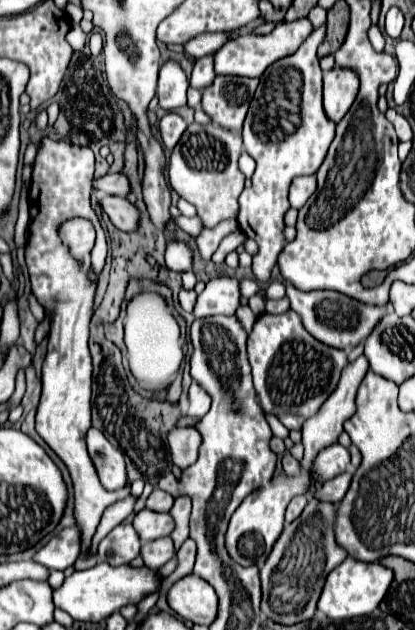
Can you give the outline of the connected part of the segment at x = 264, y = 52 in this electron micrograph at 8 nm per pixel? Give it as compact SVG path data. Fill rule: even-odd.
M296 19L292 23L278 23L272 33L268 35L254 35L254 33L244 33L238 35L236 39L228 41L222 49L214 53L214 69L216 75L238 75L238 77L260 77L268 65L274 61L292 55L300 43L314 31L312 23L308 19Z

